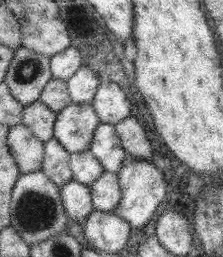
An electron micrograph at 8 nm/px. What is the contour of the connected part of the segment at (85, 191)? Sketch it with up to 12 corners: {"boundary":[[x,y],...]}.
{"boundary":[[69,180],[62,188],[66,216],[82,224],[93,209],[89,187]]}

